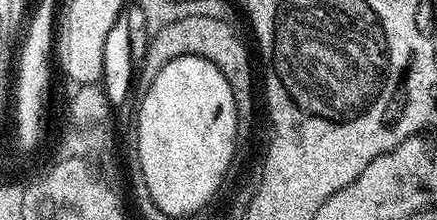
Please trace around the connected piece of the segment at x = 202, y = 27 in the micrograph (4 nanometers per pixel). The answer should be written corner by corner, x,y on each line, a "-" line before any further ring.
183,17
182,20
173,21
157,31
152,32
149,44
145,47
145,56
139,59
139,81
141,77
142,88
149,87
151,81
171,61
179,57
194,55
211,61
227,77
227,85
231,85
233,95
255,95
253,85
253,67
249,64
249,51
244,41
239,37
233,25
212,20
211,17

